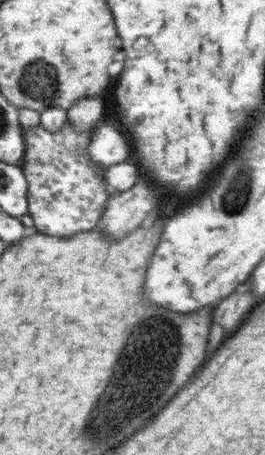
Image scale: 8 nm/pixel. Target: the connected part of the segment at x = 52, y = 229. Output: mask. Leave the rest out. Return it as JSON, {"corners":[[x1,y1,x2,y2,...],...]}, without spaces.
{"corners":[[104,120,94,123,89,131,83,133,74,131,74,127,70,123,68,121,62,131,56,134,48,131,43,125,40,128,26,130,28,150,22,166,30,182,30,213,38,231,54,237,72,237,78,233,84,233,84,231,98,229,108,207,108,200,114,193,104,179,102,165,98,167,98,161,92,161,92,155,90,155,90,142,94,140,94,134,98,128,104,125]]}

